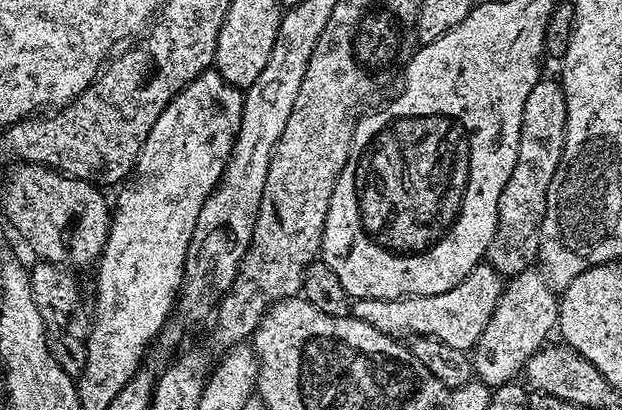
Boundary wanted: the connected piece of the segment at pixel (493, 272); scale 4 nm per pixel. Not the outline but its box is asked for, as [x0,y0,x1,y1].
[352,262,503,353]

